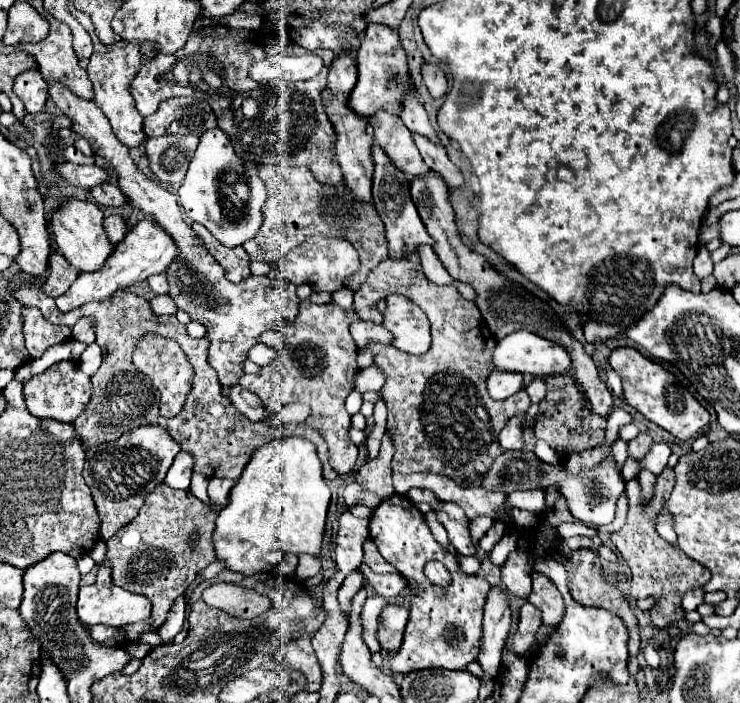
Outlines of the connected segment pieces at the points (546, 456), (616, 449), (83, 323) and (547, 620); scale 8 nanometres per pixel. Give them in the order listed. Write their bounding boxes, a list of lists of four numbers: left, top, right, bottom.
[[534,440,560,464],[611,438,627,468],[73,318,95,345],[527,574,563,626]]

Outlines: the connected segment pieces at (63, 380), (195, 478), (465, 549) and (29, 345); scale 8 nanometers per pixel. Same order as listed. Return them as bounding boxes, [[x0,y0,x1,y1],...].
[[23,360,91,422],[189,472,214,509],[437,502,477,556],[21,306,71,358]]

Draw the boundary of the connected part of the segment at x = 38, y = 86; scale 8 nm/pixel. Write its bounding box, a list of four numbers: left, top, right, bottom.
[13,70,49,114]

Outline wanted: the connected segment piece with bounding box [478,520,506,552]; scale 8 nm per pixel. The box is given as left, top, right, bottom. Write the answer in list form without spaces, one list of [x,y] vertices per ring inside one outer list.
[[[500,520],[494,521],[492,527],[485,533],[479,541],[478,546],[485,552],[490,552],[495,544],[502,538],[506,524]]]

